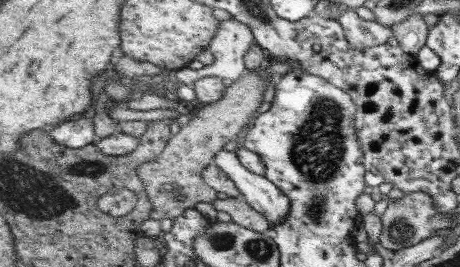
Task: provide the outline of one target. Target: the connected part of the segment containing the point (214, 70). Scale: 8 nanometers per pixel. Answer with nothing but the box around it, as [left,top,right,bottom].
[174,17,255,86]

